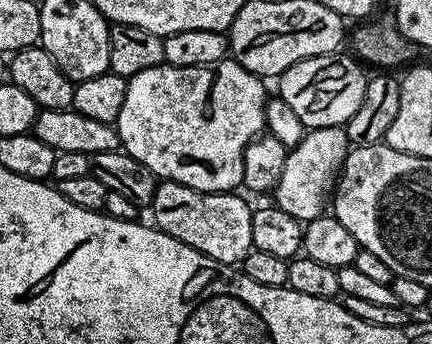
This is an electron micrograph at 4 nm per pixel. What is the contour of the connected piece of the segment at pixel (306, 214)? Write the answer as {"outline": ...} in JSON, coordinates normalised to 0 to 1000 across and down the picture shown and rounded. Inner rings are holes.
{"outline":[[[794,366],[713,375],[701,404],[667,433],[660,494],[650,500],[650,523],[632,555],[634,596],[704,651],[727,634],[750,631],[755,610],[748,608],[755,599],[759,608],[762,578],[794,503],[794,471],[803,462],[806,433],[803,384]]]}

